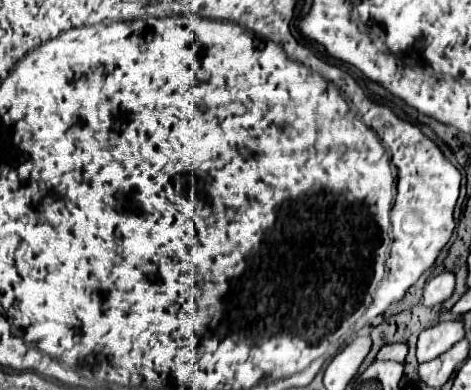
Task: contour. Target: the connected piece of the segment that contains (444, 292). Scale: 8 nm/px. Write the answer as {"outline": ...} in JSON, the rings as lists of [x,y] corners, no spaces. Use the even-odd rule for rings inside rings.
{"outline":[[[452,273],[436,275],[436,277],[432,277],[432,279],[424,285],[422,305],[426,305],[426,307],[440,305],[440,303],[446,301],[452,293],[454,293],[454,275],[452,275]]]}

